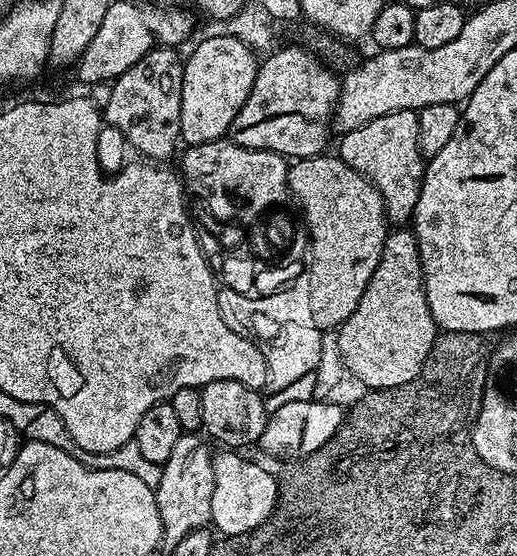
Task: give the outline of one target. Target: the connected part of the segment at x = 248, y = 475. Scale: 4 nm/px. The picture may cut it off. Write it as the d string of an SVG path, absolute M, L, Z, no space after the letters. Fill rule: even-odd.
M224 449L213 454L214 497L212 498L211 526L221 536L241 535L258 529L272 515L276 508L278 479L271 475L260 463L252 459L243 459L243 454L232 449ZM217 527L217 528L216 528Z

